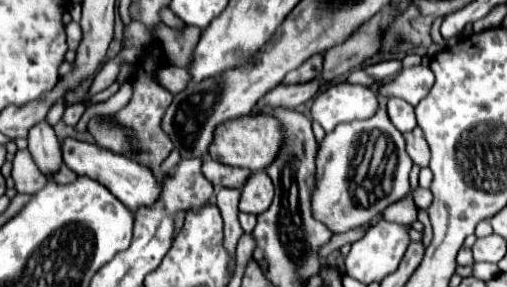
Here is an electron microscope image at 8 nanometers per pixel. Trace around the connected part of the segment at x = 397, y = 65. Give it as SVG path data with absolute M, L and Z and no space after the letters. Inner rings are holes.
M381 61L381 63L375 63L375 65L365 67L365 71L369 75L373 75L377 79L383 79L383 81L393 79L393 75L397 75L401 69L403 69L401 61Z

